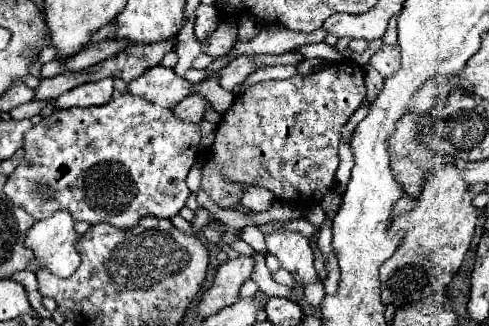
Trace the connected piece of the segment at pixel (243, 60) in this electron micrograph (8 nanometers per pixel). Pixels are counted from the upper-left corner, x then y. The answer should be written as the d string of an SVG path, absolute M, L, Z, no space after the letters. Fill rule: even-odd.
M238 56L236 60L232 60L226 68L220 70L218 74L218 84L224 90L232 90L234 86L238 86L244 78L248 78L254 72L254 64L250 56Z

